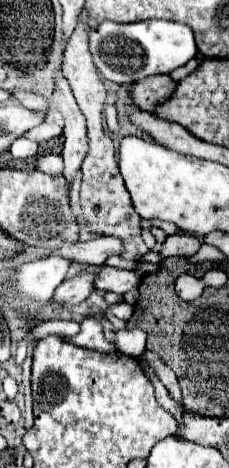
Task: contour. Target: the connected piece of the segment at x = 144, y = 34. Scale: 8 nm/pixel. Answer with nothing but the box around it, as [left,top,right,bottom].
[89,20,197,84]

